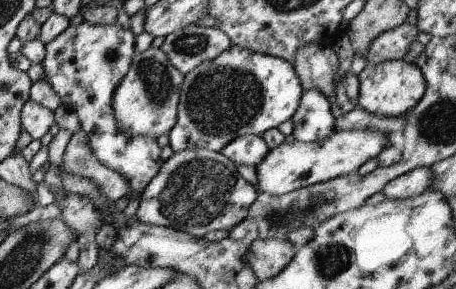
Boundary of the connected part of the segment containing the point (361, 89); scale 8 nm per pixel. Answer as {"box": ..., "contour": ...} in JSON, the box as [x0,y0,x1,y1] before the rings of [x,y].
{"box":[357,59,425,116],"contour":[[[404,59],[385,61],[376,65],[366,63],[357,77],[357,106],[375,116],[399,116],[413,108],[425,92],[425,80],[419,68]]]}

